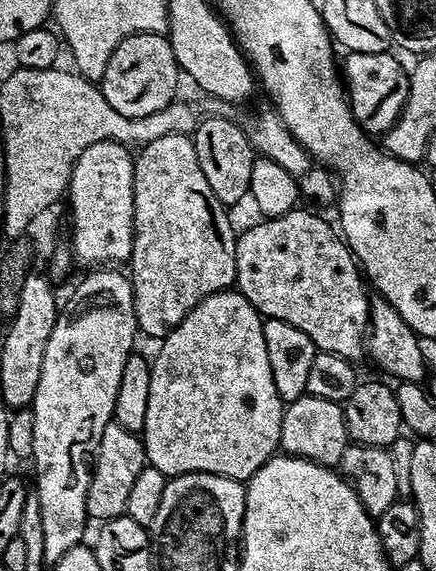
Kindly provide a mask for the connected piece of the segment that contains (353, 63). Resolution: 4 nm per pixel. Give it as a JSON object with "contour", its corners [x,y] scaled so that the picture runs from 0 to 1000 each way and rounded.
{"contour":[[[817,91],[791,96],[789,137],[798,145],[798,177],[812,187],[812,205],[849,238],[876,238],[899,226],[936,175],[940,131],[933,117],[922,117],[899,96],[894,91]]]}

